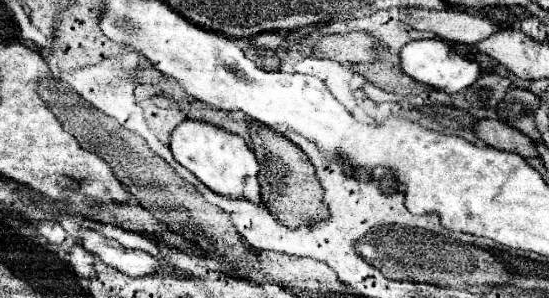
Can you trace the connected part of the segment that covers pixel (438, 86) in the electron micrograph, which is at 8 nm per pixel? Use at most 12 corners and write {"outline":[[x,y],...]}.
{"outline":[[413,40],[401,70],[445,94],[469,88],[479,66],[447,42]]}

